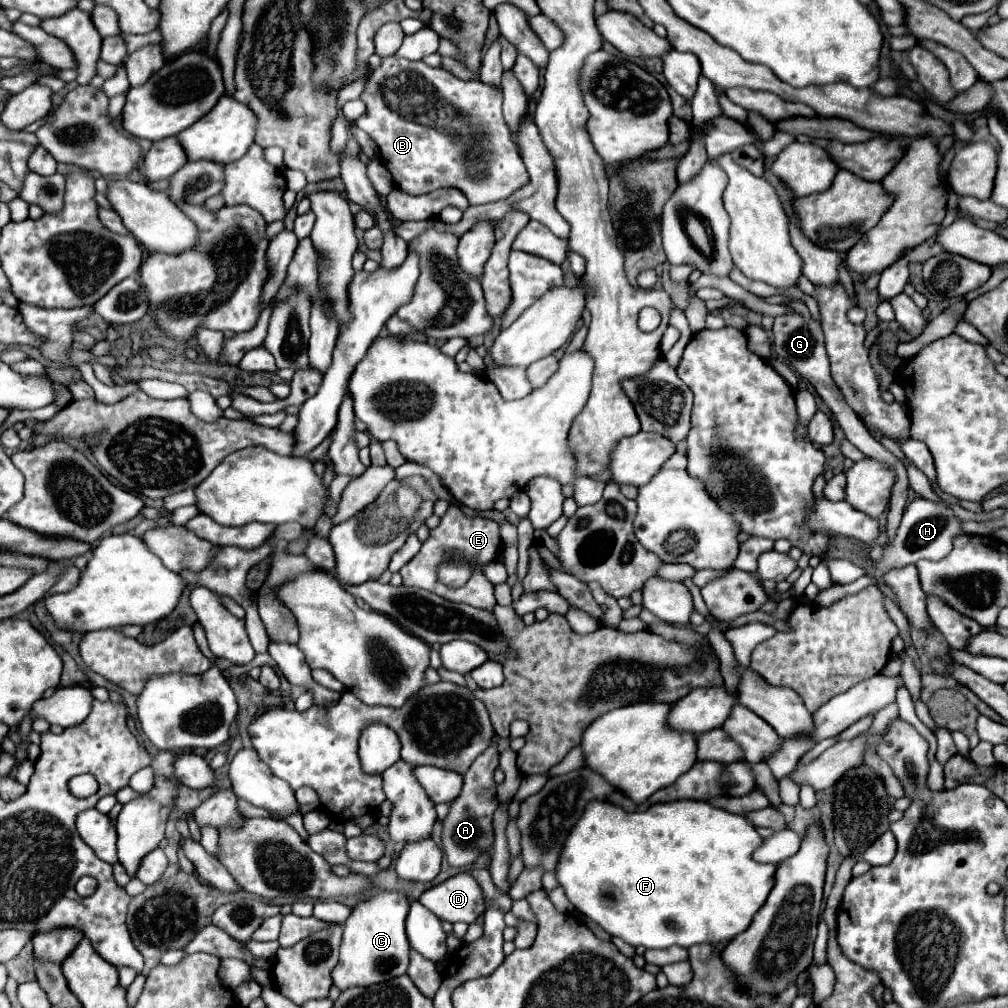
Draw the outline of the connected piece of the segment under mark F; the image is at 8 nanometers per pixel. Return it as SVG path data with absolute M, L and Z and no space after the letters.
M593 800L571 830L571 836L567 836L557 880L579 912L631 946L717 946L745 932L775 884L777 866L753 860L753 852L761 844L763 838L747 818L713 808L707 802L675 800L653 804L643 812L625 812L613 804Z

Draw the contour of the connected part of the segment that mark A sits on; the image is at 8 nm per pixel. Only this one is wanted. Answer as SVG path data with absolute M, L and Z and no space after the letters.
M497 734L493 736L493 742L485 752L481 752L471 768L465 772L465 784L461 794L451 802L449 816L443 820L443 850L447 854L447 860L455 868L465 868L475 862L479 854L485 854L487 848L493 844L493 814L497 810L497 784L493 780L493 772L499 762L499 750L497 750Z

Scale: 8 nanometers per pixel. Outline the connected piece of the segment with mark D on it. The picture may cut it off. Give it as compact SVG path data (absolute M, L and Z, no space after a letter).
M459 872L445 882L431 886L419 902L445 922L475 922L485 912L483 892L469 872Z

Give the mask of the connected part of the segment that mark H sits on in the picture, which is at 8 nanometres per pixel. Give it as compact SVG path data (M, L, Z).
M915 498L903 512L903 520L895 536L895 544L885 546L885 556L881 562L877 562L877 568L883 572L889 572L891 568L897 568L897 566L915 564L921 558L941 560L951 552L955 536L965 534L961 526L963 526L963 520L955 516L955 512L949 506L941 502L931 502L925 498Z

